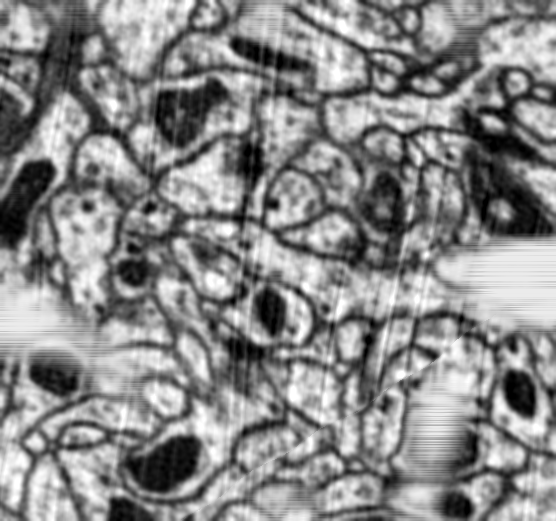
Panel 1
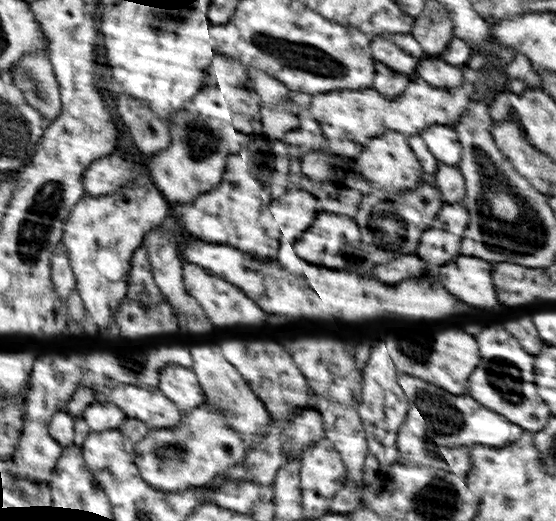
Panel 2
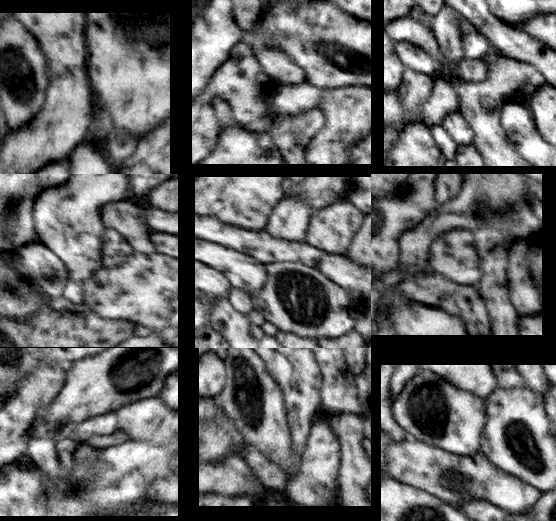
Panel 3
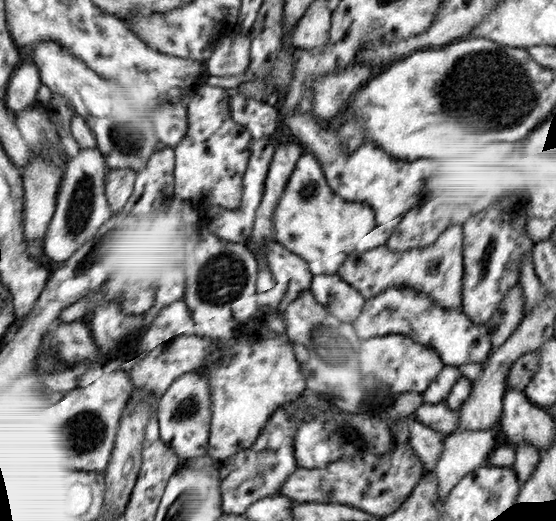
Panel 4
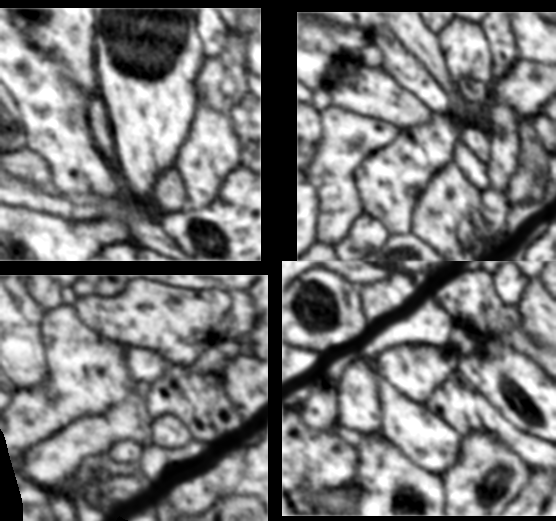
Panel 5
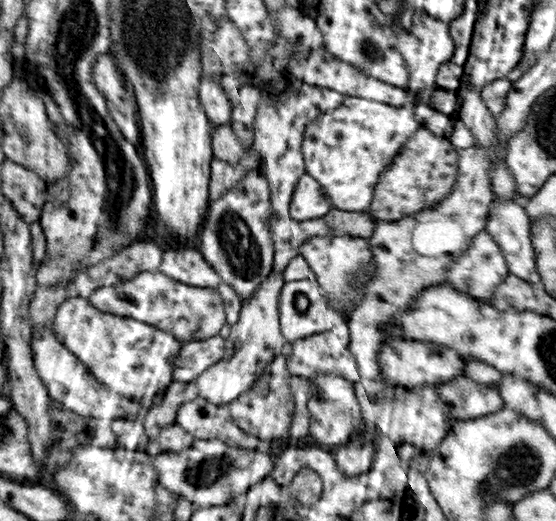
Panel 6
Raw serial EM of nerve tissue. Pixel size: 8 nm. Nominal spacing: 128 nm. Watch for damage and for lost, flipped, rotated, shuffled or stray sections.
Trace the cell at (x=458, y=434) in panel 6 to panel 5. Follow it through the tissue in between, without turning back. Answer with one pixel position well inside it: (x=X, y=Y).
(x=477, y=491)

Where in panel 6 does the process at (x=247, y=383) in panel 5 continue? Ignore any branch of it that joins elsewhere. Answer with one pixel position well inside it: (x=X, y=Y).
(x=267, y=410)

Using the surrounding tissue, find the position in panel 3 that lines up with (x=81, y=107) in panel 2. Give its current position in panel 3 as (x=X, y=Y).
(x=57, y=99)

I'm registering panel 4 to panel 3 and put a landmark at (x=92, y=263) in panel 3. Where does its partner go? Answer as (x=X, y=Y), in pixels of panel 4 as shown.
(x=241, y=101)

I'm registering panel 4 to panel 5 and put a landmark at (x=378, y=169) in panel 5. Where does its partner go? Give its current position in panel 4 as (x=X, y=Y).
(x=407, y=293)

